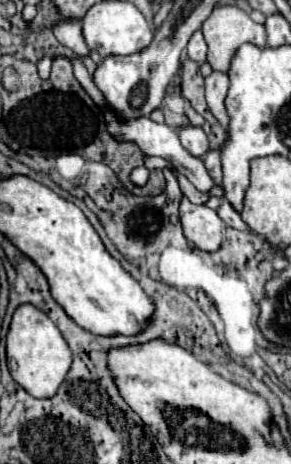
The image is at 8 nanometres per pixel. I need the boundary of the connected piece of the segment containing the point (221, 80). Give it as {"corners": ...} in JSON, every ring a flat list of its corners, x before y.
{"corners":[[211,72,207,78,205,78,205,98,207,98,207,104,213,112,213,116,223,124,227,126,229,122,229,116,225,112,225,106,223,106,223,100,227,96,227,88,229,88,229,78,225,72]]}

